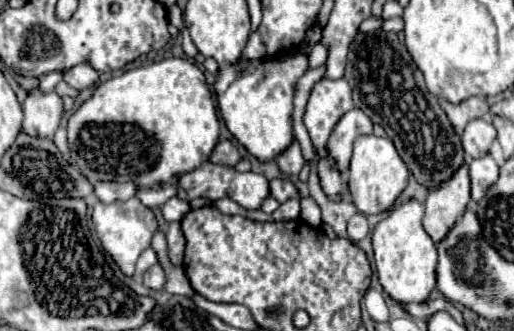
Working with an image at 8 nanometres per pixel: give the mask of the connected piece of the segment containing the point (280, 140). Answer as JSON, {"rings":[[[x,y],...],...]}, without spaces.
{"rings":[[[305,53],[287,55],[285,59],[239,61],[219,69],[215,81],[219,111],[233,137],[257,161],[273,161],[293,143],[293,91],[307,69],[309,57]]]}

